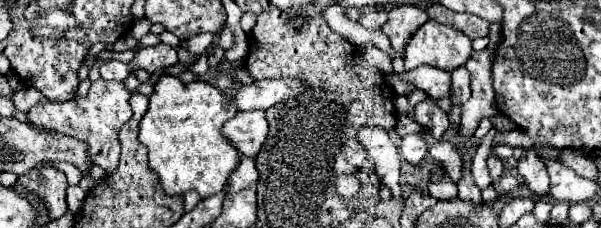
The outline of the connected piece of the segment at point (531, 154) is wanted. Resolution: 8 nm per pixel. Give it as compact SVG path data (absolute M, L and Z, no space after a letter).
M526 151L524 157L518 161L518 175L524 179L524 183L528 185L528 189L538 195L544 197L550 191L550 181L548 181L548 173L544 169L544 163L540 163L540 157L536 151Z

